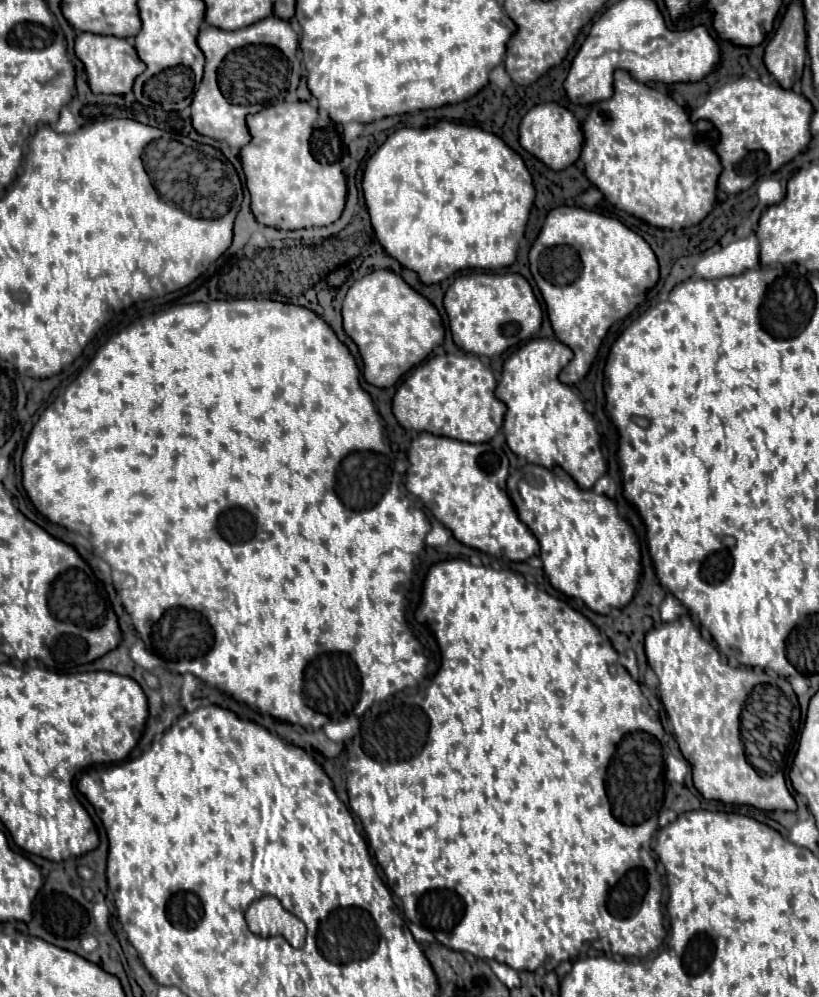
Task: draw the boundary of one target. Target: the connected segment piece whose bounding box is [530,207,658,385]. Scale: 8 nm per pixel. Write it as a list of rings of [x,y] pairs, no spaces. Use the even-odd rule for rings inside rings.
[[[556,207],[548,213],[542,231],[530,249],[530,273],[544,297],[556,339],[568,345],[574,353],[574,359],[566,365],[566,369],[562,369],[558,379],[566,385],[574,385],[588,373],[608,329],[618,319],[630,315],[644,301],[646,293],[656,285],[658,261],[650,245],[640,235],[624,227],[618,219],[578,207]]]

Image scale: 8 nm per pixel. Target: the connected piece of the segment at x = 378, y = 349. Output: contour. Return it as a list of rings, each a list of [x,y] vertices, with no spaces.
[[[372,271],[358,279],[346,293],[342,301],[342,325],[344,333],[356,343],[358,353],[364,363],[364,379],[380,389],[392,387],[400,377],[404,377],[412,367],[422,363],[436,345],[444,341],[444,325],[438,311],[414,289],[410,289],[392,271]]]

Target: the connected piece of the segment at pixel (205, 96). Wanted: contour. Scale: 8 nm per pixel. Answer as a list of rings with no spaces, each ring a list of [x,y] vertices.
[[[270,15],[238,31],[222,31],[202,25],[198,33],[198,47],[206,57],[206,65],[202,85],[194,93],[190,105],[192,127],[204,137],[226,141],[230,147],[244,147],[250,141],[244,121],[246,115],[258,113],[290,95],[294,97],[296,93],[302,71],[300,59],[296,55],[298,35],[292,31],[288,21]]]

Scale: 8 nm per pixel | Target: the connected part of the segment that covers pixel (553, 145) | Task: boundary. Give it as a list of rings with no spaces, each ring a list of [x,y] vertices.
[[[544,103],[544,105],[532,107],[520,121],[518,139],[522,149],[526,149],[532,157],[542,161],[552,171],[562,171],[574,165],[582,149],[580,123],[574,119],[574,115],[566,107],[560,107],[556,103]]]

